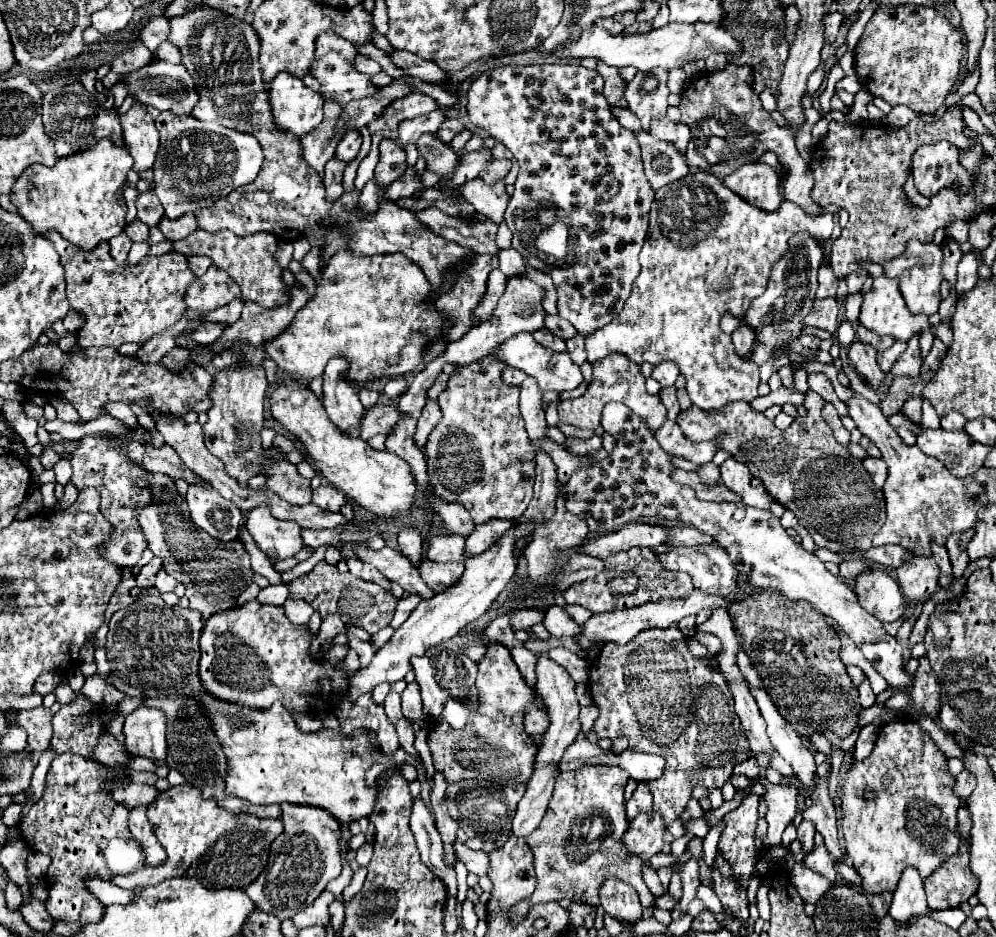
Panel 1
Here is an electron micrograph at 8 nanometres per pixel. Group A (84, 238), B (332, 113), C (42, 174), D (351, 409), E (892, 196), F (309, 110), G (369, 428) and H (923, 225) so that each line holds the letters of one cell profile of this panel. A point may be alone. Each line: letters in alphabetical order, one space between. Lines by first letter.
A C
B
D
E H
F
G

